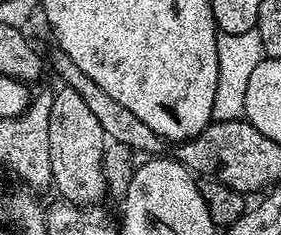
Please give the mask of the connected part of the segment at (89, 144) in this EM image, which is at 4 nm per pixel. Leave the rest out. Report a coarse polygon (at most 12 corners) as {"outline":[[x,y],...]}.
{"outline":[[62,85],[49,135],[52,185],[75,206],[106,197],[107,137]]}

